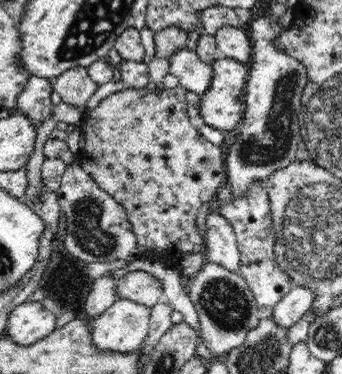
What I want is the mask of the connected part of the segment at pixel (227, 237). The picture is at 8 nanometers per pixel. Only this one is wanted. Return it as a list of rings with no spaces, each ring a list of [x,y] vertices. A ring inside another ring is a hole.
[[[216,202],[206,216],[207,261],[240,274],[241,252],[237,247],[234,229],[222,215],[214,212],[215,206],[218,206]]]

